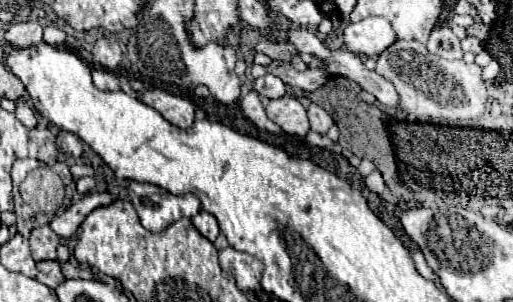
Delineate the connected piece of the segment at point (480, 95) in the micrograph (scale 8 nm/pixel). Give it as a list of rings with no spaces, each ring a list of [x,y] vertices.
[[[394,41],[384,49],[376,61],[376,73],[392,81],[400,95],[400,109],[408,113],[408,119],[442,126],[458,126],[461,120],[478,119],[486,109],[486,83],[482,81],[482,69],[476,63],[464,63],[462,59],[448,61],[432,55],[426,45],[418,41]]]

